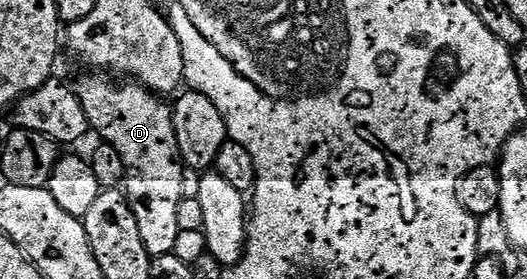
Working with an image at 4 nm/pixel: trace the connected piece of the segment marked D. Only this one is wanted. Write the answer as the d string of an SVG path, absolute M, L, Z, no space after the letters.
M90 75L94 77L82 77L76 85L76 95L84 107L84 115L90 120L91 130L99 133L105 144L116 147L120 151L120 159L126 164L126 180L124 192L130 199L130 206L136 215L136 223L140 223L140 239L144 239L144 247L150 253L151 258L173 253L176 247L176 235L178 224L176 223L176 211L180 211L180 203L184 196L182 190L182 173L184 166L181 157L178 156L178 144L176 143L176 131L174 130L174 115L169 104L165 105L159 94L149 90L145 85L137 83L122 83L117 89L111 78L106 75Z

